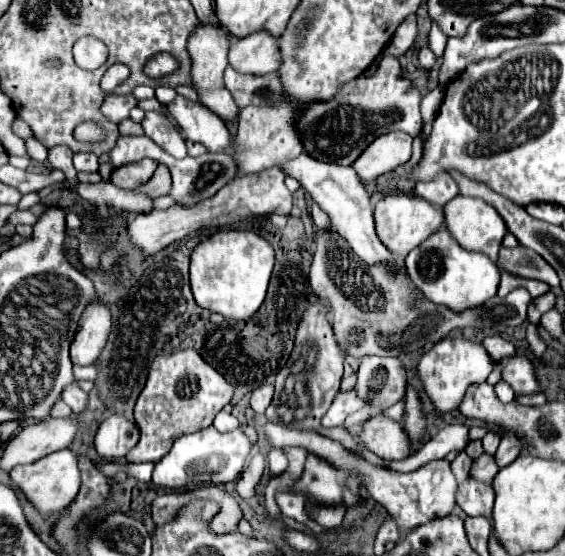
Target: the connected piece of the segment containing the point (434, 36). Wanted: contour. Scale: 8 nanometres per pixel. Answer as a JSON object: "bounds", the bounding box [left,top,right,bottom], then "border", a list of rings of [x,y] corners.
{"bounds":[429,22,447,58],"border":[[[433,22],[431,32],[429,32],[429,48],[431,48],[431,50],[435,50],[433,54],[435,54],[437,58],[441,58],[441,54],[443,54],[443,50],[445,50],[445,42],[447,42],[447,36],[445,36],[445,34],[441,34],[439,26]]]}

